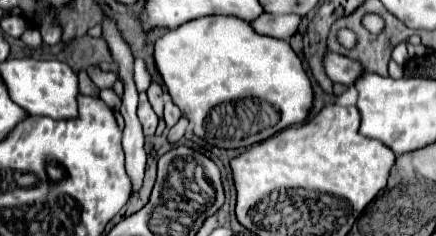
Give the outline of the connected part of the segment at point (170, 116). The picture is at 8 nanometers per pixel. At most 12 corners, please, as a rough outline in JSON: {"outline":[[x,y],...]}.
{"outline":[[173,101],[165,105],[165,123],[171,129],[181,117]]}

